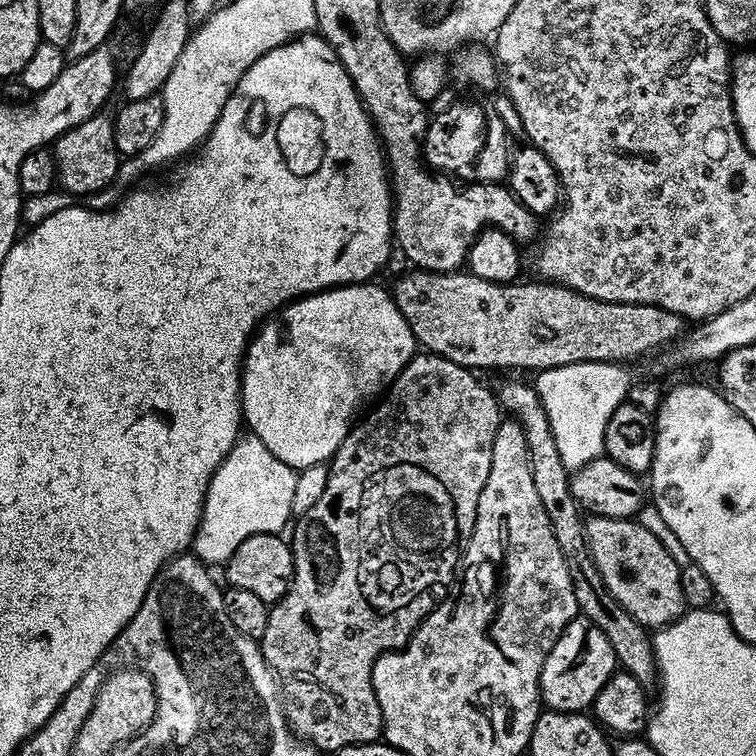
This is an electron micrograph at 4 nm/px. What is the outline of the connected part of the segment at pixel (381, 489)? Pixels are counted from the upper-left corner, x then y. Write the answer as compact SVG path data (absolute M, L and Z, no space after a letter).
M427 350L413 356L412 361L388 385L386 395L375 405L377 408L364 421L361 419L353 427L342 442L342 446L338 446L338 450L332 455L326 491L322 493L322 498L318 498L318 502L314 502L314 506L310 506L306 514L295 517L291 525L290 543L294 558L292 581L284 597L269 607L266 634L262 634L258 643L264 660L283 681L282 692L287 700L284 704L284 716L288 719L289 728L301 740L311 744L321 753L336 754L342 748L349 748L355 744L374 744L381 739L384 723L382 710L376 704L372 685L374 662L384 652L394 652L403 648L416 632L416 627L436 609L438 598L445 595L453 579L454 569L459 565L464 546L472 536L478 498L490 474L490 454L494 450L494 434L502 419L497 393L493 389L491 392L476 376L479 375L473 369L458 366Z

